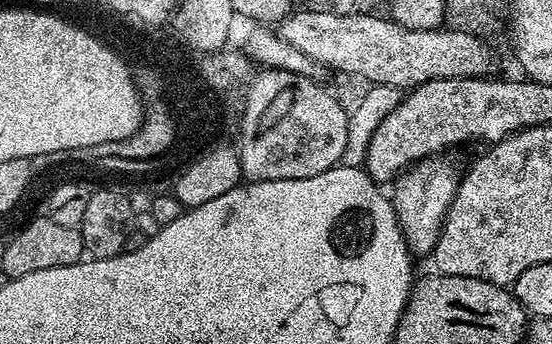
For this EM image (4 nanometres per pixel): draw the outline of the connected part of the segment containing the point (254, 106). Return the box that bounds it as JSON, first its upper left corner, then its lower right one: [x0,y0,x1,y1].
[237,68,349,182]

